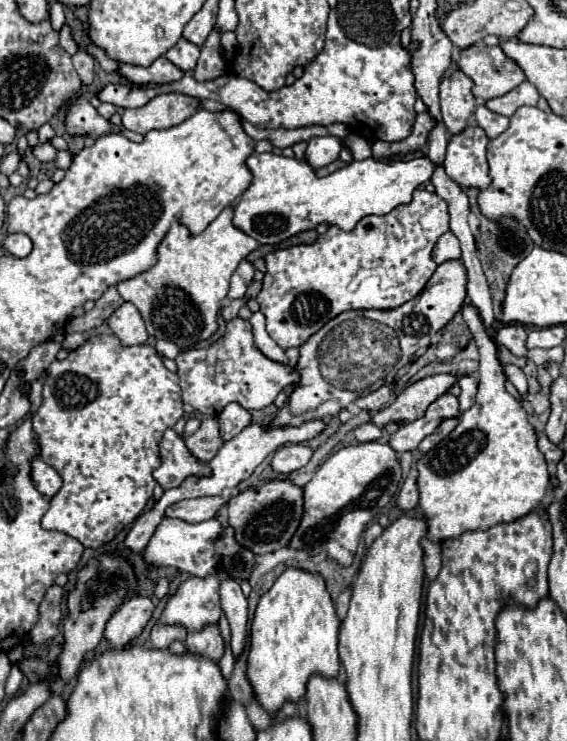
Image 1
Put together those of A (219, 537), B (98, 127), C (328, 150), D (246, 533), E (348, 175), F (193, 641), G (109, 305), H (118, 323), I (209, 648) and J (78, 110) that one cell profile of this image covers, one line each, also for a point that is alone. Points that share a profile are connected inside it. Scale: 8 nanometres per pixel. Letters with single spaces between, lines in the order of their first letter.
A
B J
C
D
E
F I
G
H

